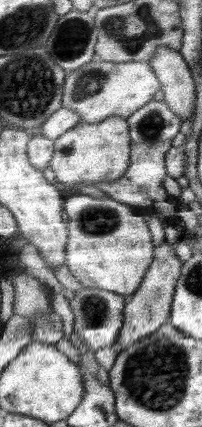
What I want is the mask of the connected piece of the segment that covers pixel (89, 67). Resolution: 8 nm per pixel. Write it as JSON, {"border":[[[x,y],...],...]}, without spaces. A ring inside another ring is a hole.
{"border":[[[95,58],[67,73],[62,106],[79,113],[82,122],[98,123],[112,116],[128,119],[150,104],[158,89],[160,81],[150,62],[114,63]]]}

